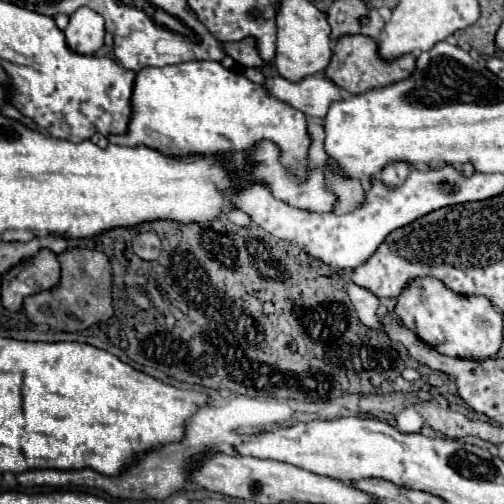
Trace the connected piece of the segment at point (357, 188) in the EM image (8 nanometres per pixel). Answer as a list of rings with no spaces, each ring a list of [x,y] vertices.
[[[327,172],[327,180],[339,198],[335,214],[347,214],[365,204],[365,188],[359,180],[347,180],[339,172]]]

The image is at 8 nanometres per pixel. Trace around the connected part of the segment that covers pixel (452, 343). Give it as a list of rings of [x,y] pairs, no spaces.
[[[425,276],[409,282],[397,298],[395,314],[425,344],[445,356],[487,360],[497,354],[503,342],[503,316],[495,312],[493,304],[485,296],[457,294],[437,278]]]

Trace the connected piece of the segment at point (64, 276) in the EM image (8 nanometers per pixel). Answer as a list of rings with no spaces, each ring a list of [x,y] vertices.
[[[71,248],[57,258],[61,262],[61,280],[55,288],[39,292],[37,304],[33,304],[33,296],[25,298],[23,310],[27,318],[33,324],[47,324],[57,332],[83,332],[93,324],[107,322],[113,316],[113,276],[109,258],[89,248]]]

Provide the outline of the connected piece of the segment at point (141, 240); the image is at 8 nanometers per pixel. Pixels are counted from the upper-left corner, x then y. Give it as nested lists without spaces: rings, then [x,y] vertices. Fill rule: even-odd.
[[[143,232],[133,240],[133,252],[143,260],[157,260],[161,252],[161,240],[151,232]]]

